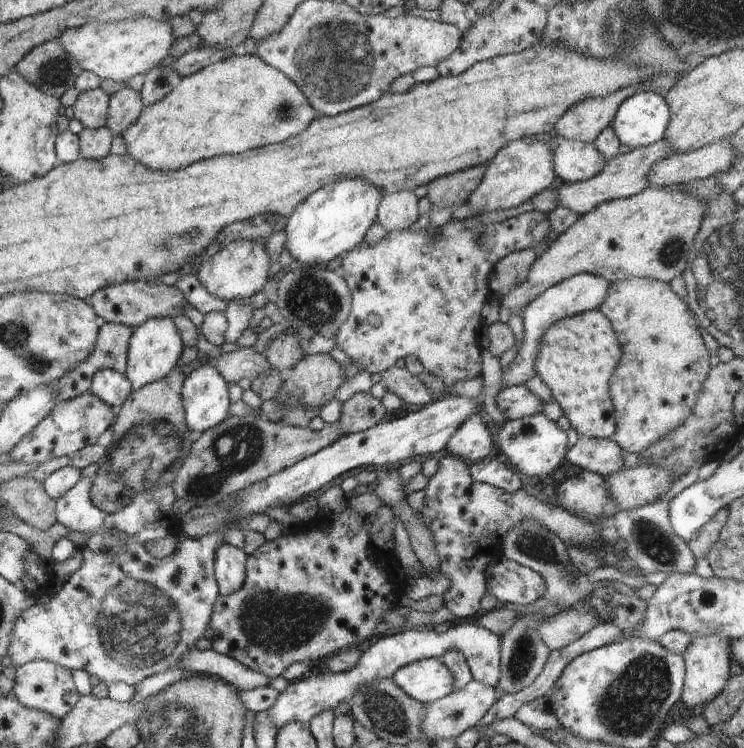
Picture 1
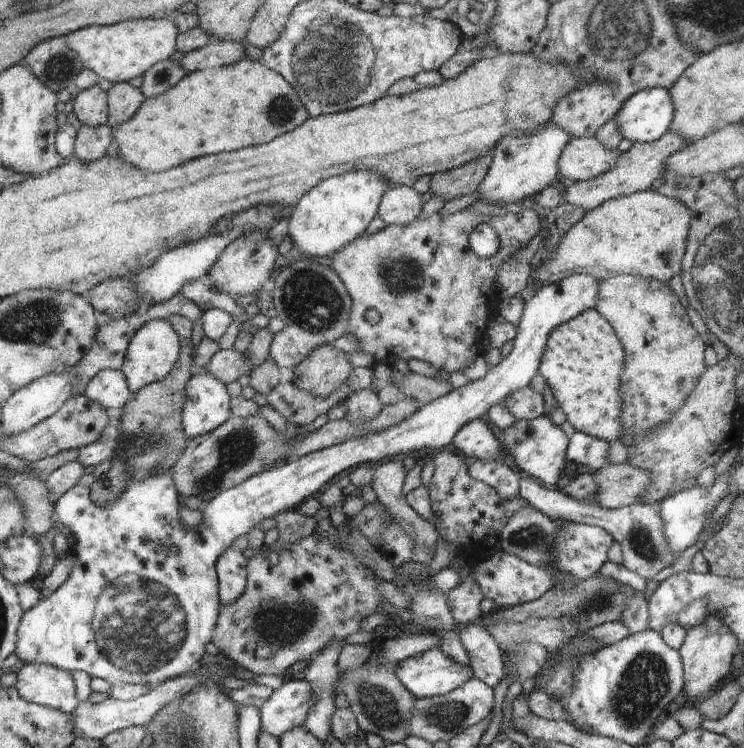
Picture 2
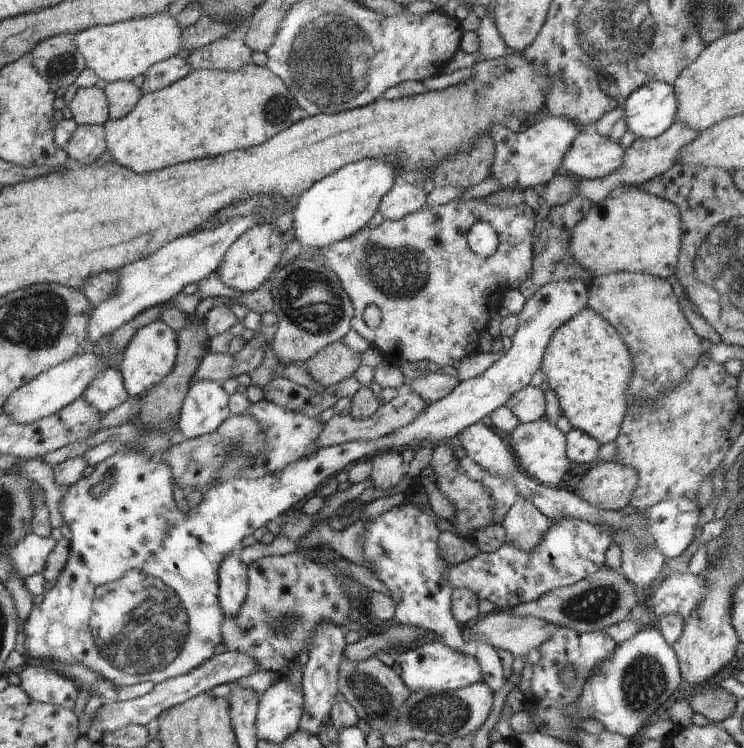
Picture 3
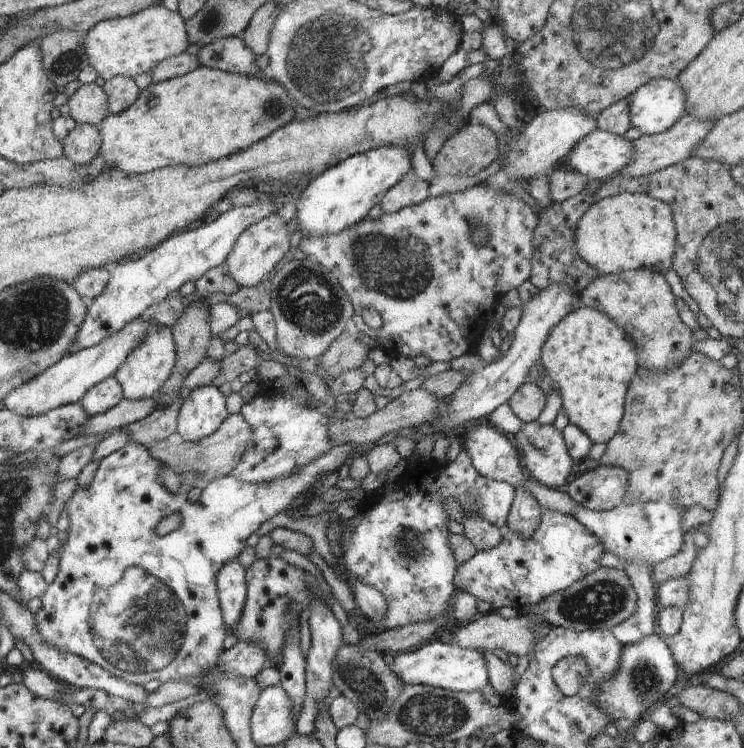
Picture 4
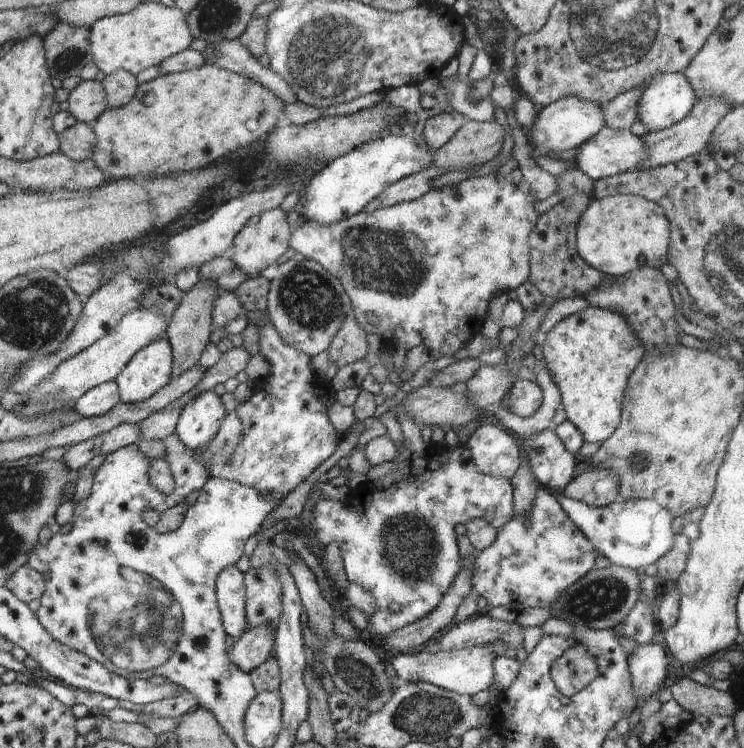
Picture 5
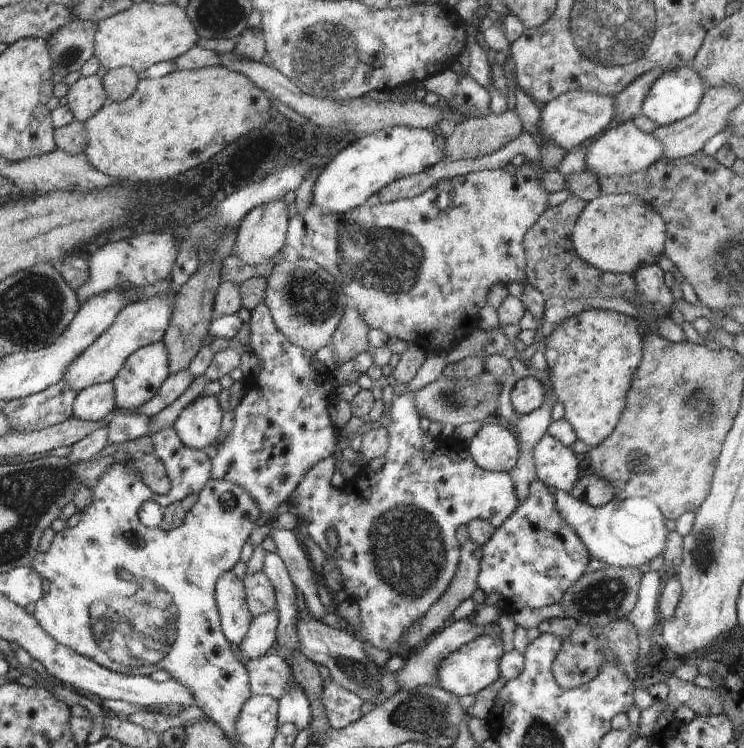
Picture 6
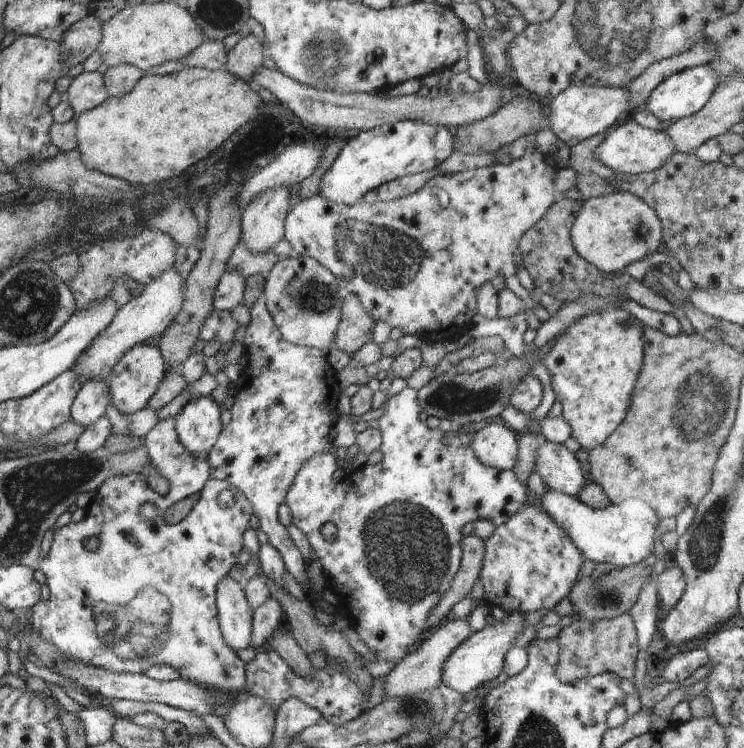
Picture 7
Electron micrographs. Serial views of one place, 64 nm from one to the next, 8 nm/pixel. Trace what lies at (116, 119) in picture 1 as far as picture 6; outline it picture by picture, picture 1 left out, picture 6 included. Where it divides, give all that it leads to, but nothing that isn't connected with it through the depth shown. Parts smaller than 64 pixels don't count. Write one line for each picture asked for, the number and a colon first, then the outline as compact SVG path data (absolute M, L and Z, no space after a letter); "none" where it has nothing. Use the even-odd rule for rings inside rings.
2: M115 84L107 94L107 126L115 130L117 126L125 124L135 116L139 106L145 102L145 96L141 90L129 86L129 84Z
3: M117 80L117 82L107 84L103 88L103 94L107 98L109 120L119 120L125 114L129 114L131 108L141 98L141 90L135 88L131 82L125 82L125 80Z
4: M113 76L113 78L105 80L101 90L107 98L107 112L109 114L119 114L119 112L127 110L139 94L139 88L135 86L135 80L125 78L125 76Z
5: M115 70L101 80L101 88L105 92L107 108L119 108L131 100L139 84L133 74L127 74L125 70Z
6: M131 68L109 70L101 78L101 86L105 90L107 102L125 102L129 96L133 96L137 84L139 84L137 72Z

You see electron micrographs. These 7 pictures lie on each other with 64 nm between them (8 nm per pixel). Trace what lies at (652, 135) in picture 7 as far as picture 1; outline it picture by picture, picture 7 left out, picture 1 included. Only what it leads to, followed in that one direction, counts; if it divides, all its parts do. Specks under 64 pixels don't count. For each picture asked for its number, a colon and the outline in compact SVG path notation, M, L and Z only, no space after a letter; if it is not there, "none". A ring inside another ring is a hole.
1: M555 140L555 146L551 148L551 158L553 158L553 174L557 176L557 184L577 184L593 178L603 170L607 160L595 150L593 144L583 144L577 140Z
2: M569 138L557 160L559 180L565 184L593 180L611 170L617 158L617 150L605 150L595 138Z
3: M585 130L577 134L561 160L559 172L569 174L577 180L605 178L607 174L619 170L623 164L625 150L619 142L597 134L595 130Z
4: M597 128L571 148L561 166L579 172L587 180L599 182L621 172L631 158L633 146L625 136L615 136Z
5: M603 128L599 134L595 134L591 140L583 142L573 154L569 154L575 160L575 168L583 172L591 182L597 182L601 178L611 178L629 170L639 170L639 164L647 158L647 146L643 144L641 136L633 136L629 130L609 130Z
6: M633 122L609 126L603 134L599 134L595 140L587 144L587 154L585 154L585 172L595 174L597 178L609 178L609 176L627 176L627 174L637 174L641 170L647 170L651 164L655 164L661 158L663 146L661 142L651 136L639 132Z

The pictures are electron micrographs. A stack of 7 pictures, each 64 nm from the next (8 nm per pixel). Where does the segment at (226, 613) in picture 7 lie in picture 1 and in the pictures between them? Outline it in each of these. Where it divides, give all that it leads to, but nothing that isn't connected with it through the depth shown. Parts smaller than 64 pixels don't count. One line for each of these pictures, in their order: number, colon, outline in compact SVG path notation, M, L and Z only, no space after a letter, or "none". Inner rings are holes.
1: M225 542L217 546L213 558L213 570L215 570L219 596L227 596L243 586L245 562L247 562L247 554L243 550Z
2: M229 546L215 560L215 574L217 574L219 602L221 604L237 602L247 584L247 558L243 558L241 550Z
3: M229 554L217 572L217 600L223 616L235 618L247 596L247 566L237 554Z
4: M231 560L215 576L215 586L217 586L217 600L219 600L219 610L221 610L221 620L225 630L229 632L235 622L241 616L241 610L245 606L247 598L247 586L245 586L245 572L239 566L239 560Z
5: M223 568L215 580L215 596L217 608L221 614L221 624L225 636L233 638L235 642L247 632L245 620L245 586L243 574L235 568Z
6: M225 572L215 582L215 604L219 612L223 636L239 646L243 636L251 626L251 614L245 606L245 588L243 582L235 578L233 572Z

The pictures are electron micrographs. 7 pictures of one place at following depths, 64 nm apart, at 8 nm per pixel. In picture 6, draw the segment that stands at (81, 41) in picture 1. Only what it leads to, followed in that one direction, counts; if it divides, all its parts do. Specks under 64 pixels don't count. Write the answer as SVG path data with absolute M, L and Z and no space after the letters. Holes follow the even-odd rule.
M143 2L133 4L129 10L121 14L97 22L93 56L99 62L99 66L107 72L117 68L131 68L139 74L141 70L147 70L151 64L163 60L177 60L181 54L191 50L197 44L197 40L199 36L195 32L195 26L189 22L185 10L181 10L175 4L161 6L155 2Z

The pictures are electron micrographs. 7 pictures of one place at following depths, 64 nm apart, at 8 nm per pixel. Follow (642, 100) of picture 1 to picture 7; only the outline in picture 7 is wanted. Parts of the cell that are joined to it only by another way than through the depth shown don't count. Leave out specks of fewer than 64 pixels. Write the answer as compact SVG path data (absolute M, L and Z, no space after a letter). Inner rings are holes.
M695 66L695 68L685 68L677 74L671 74L669 78L665 78L647 98L647 102L643 104L641 110L647 108L647 112L651 116L655 116L661 124L669 124L669 122L677 122L683 118L689 118L693 114L697 114L707 100L711 98L711 92L715 90L715 86L719 86L719 76L713 74L713 70L709 70L707 66Z

